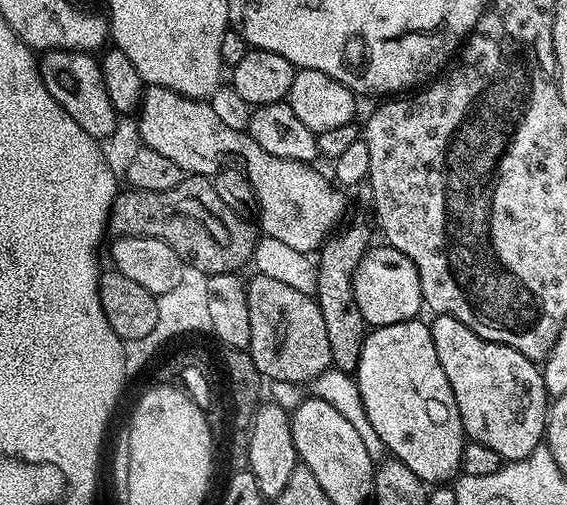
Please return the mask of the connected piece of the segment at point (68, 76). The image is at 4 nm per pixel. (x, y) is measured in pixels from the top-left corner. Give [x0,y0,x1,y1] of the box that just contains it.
[39,50,117,141]

